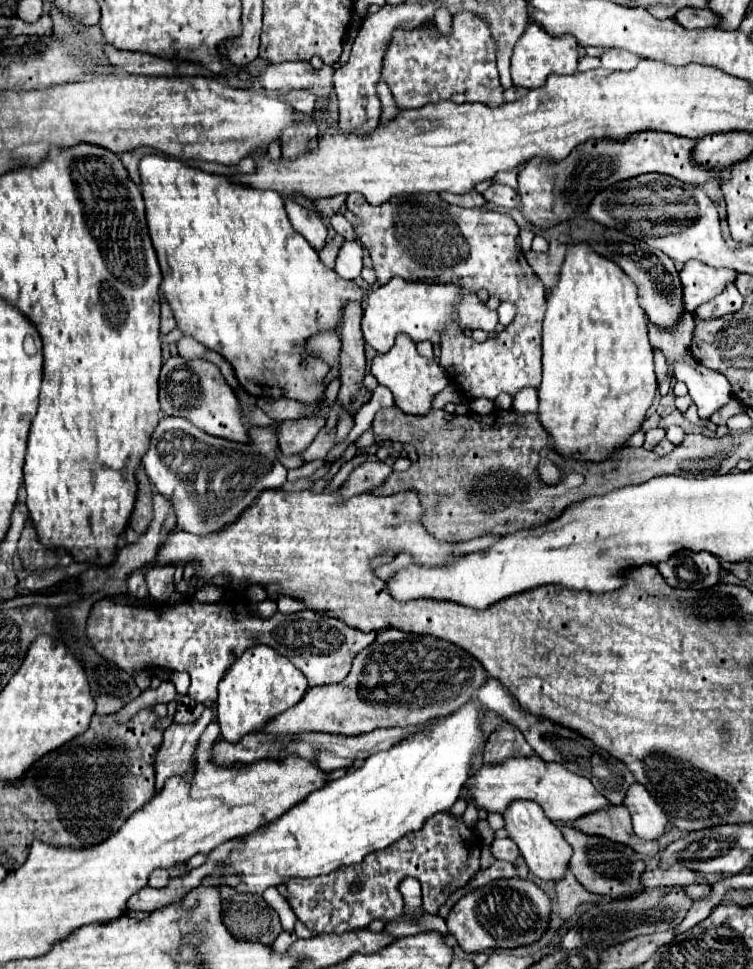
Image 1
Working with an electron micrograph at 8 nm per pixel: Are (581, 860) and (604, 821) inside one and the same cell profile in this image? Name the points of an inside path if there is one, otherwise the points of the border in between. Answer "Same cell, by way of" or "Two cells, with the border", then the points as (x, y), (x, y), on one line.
Two cells, with the border (563, 825), (573, 826), (574, 829), (585, 834), (605, 837), (610, 839), (610, 841), (627, 845), (634, 850)

